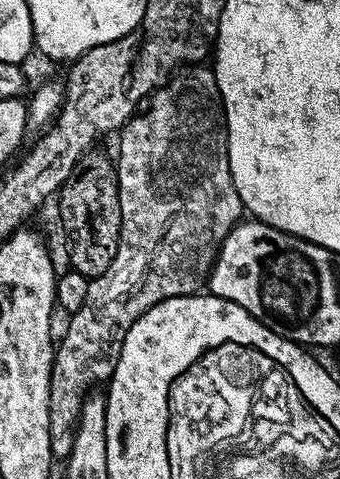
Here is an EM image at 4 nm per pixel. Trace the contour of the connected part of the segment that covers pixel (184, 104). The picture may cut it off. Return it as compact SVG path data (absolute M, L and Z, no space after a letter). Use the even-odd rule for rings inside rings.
M187 65L174 72L161 87L154 90L154 94L146 100L144 106L130 118L122 130L117 132L118 159L116 158L116 170L120 201L120 233L119 245L116 255L107 271L102 276L90 280L88 285L88 297L84 297L84 305L74 315L69 316L70 324L62 335L62 344L57 344L54 353L54 364L50 374L50 453L55 460L64 461L70 456L74 444L74 428L78 425L78 414L82 412L82 401L84 396L95 385L102 385L109 380L114 373L114 366L120 357L120 349L128 329L148 309L152 309L157 303L163 303L166 299L180 297L181 295L192 295L199 290L198 287L207 282L210 277L210 270L214 267L214 258L218 255L224 237L243 218L244 208L240 197L236 193L236 185L232 181L232 173L226 156L226 136L224 134L224 116L220 110L218 98L218 86L213 70L206 65Z

